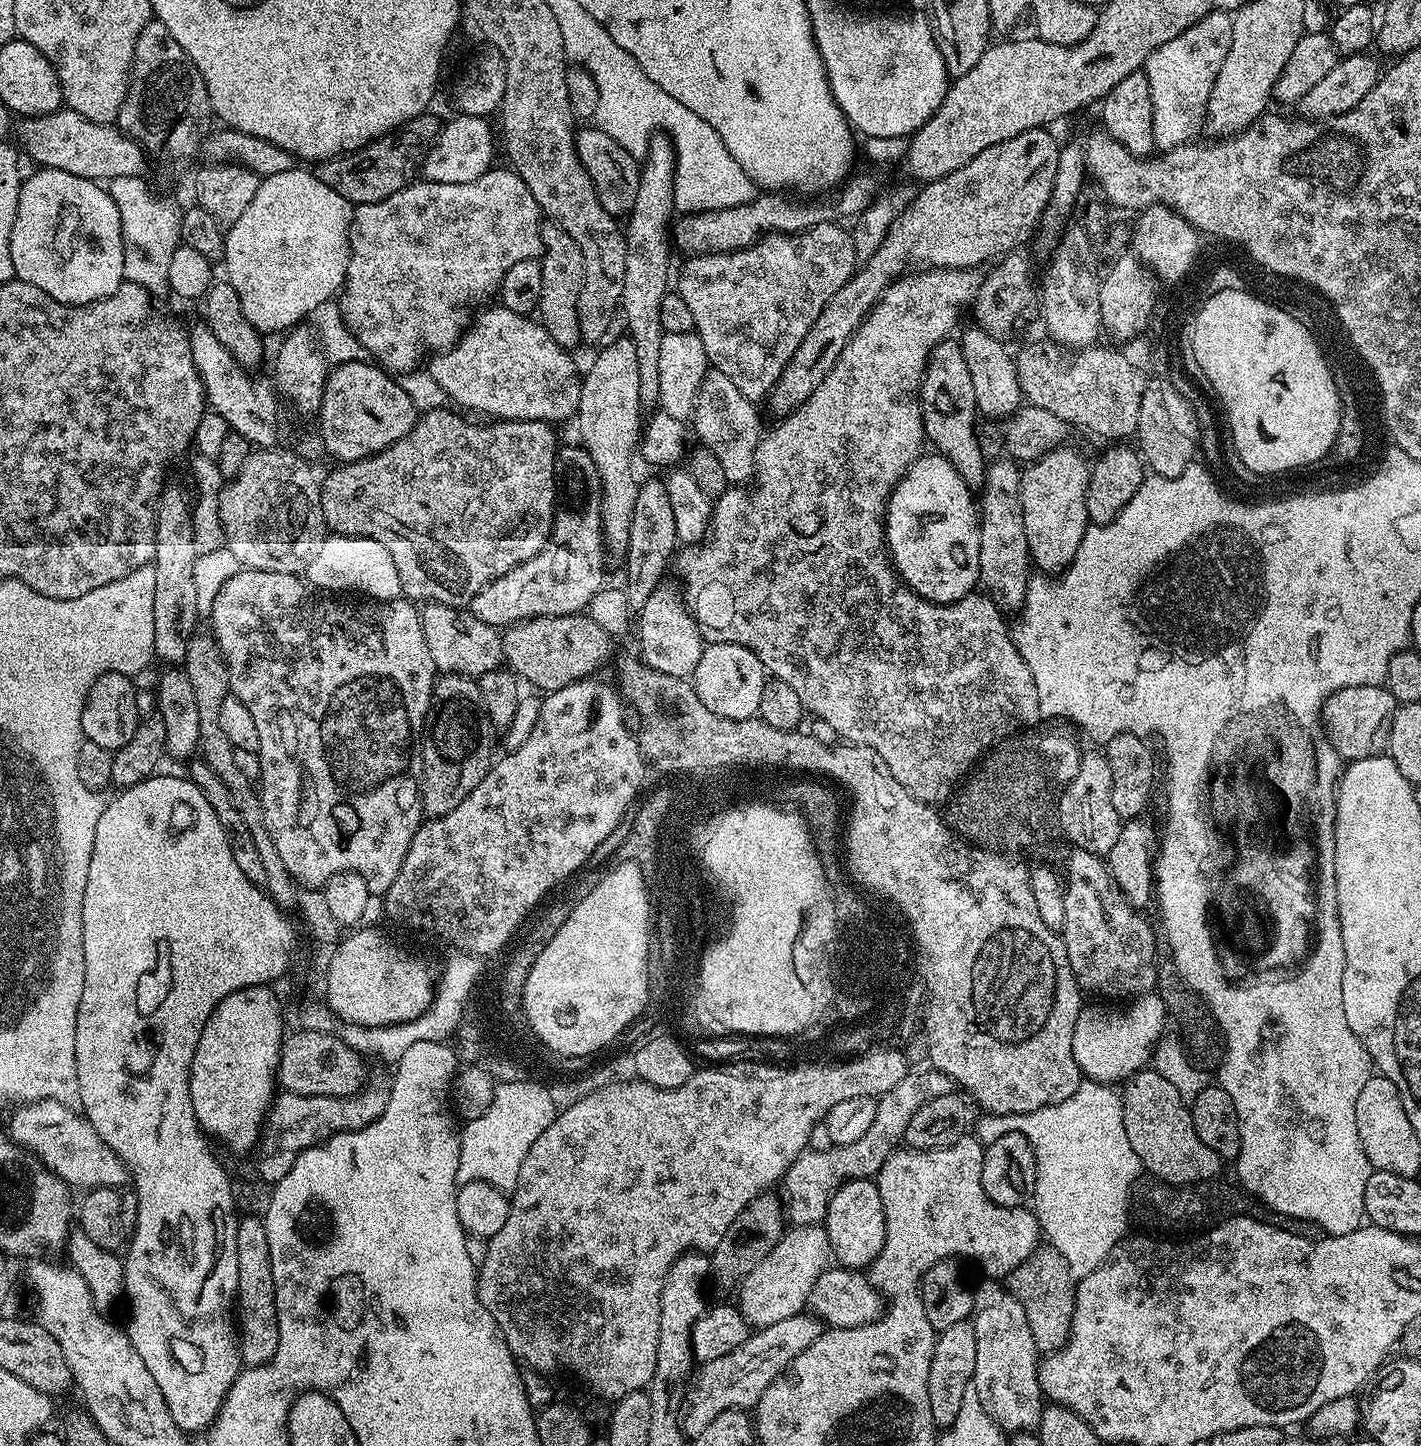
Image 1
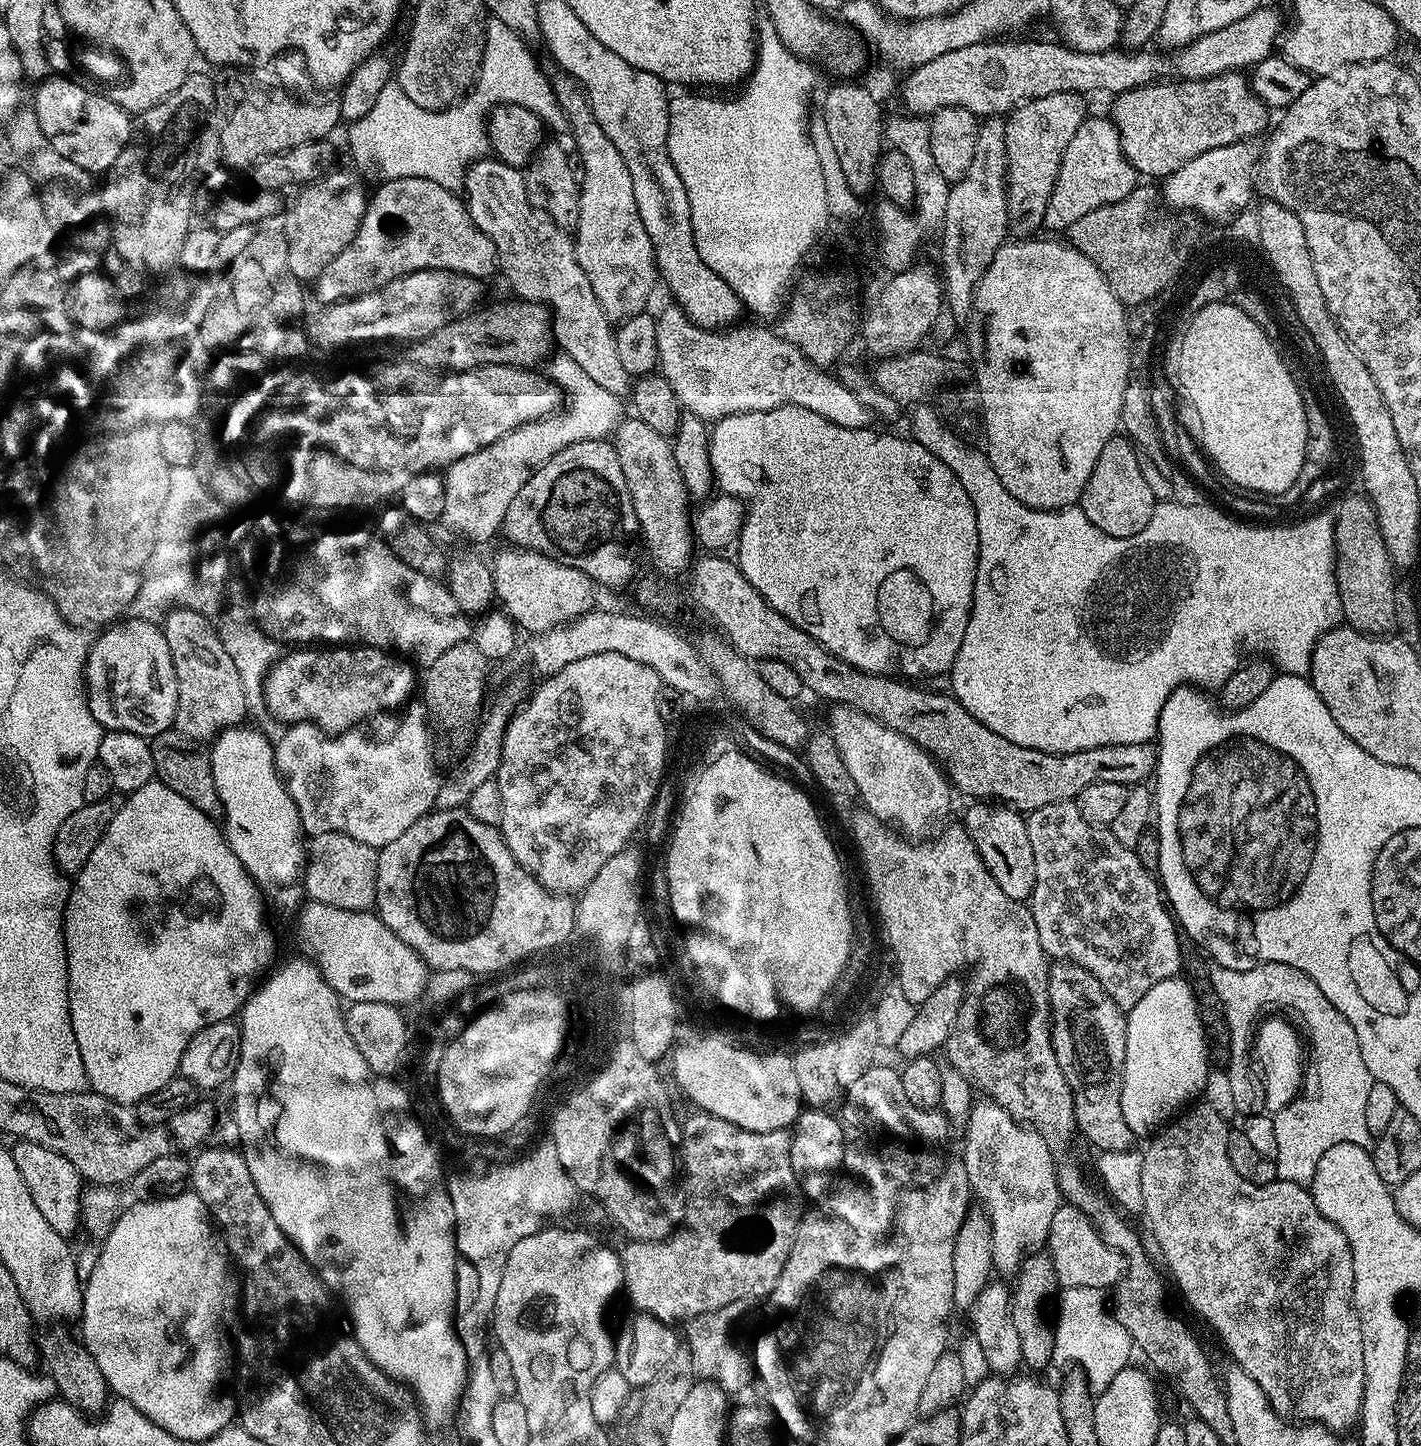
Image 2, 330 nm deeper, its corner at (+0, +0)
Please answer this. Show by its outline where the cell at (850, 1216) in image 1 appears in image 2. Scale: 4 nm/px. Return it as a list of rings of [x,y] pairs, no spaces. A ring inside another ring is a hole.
[[[809,1107],[801,1111],[794,1127],[791,1129],[792,1141],[790,1142],[790,1166],[795,1187],[812,1202],[819,1201],[828,1195],[841,1171],[844,1163],[844,1140],[845,1125],[839,1119],[831,1116],[831,1111],[823,1108]]]

